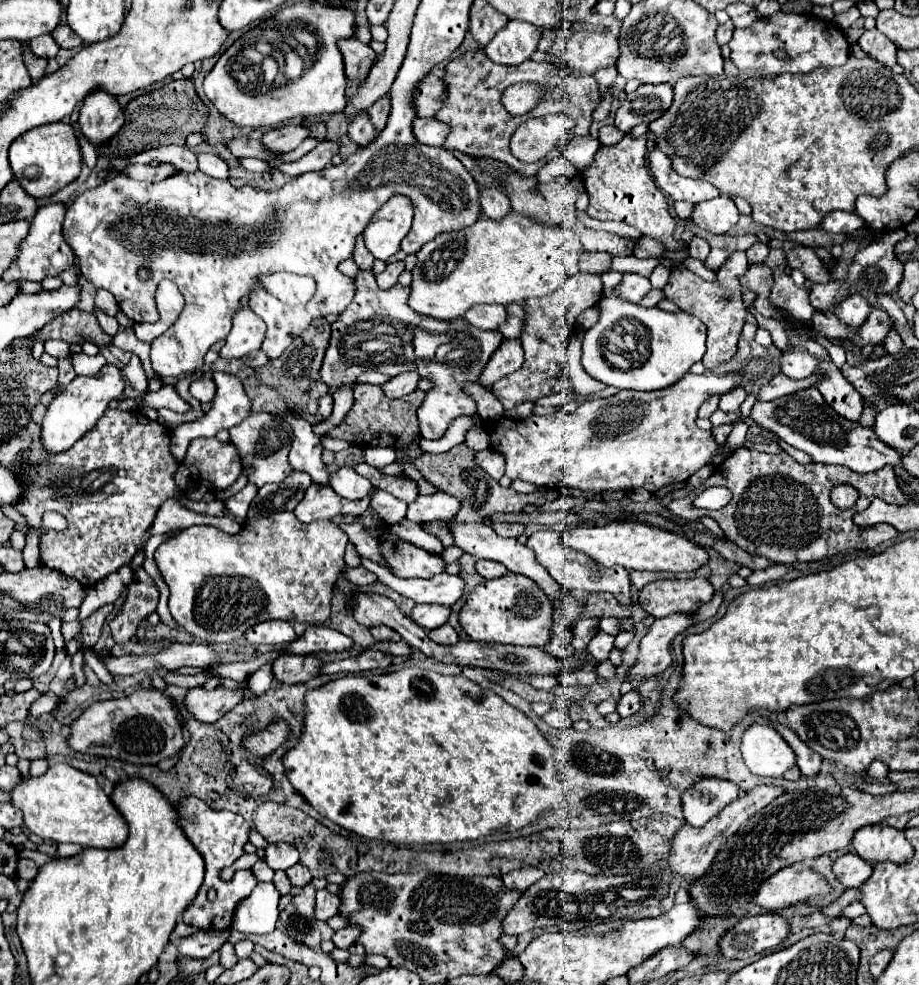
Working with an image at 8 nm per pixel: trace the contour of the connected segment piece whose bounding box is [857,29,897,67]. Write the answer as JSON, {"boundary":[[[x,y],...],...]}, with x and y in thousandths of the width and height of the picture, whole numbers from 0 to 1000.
{"boundary":[[[954,29],[941,31],[933,44],[935,44],[935,48],[937,48],[941,54],[946,54],[946,56],[952,58],[954,62],[963,64],[965,68],[974,66],[974,52],[976,52],[976,48],[974,48],[961,34],[956,34]]]}

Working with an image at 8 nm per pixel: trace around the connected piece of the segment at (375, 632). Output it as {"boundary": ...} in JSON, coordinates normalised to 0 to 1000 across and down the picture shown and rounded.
{"boundary":[[[406,637],[404,639],[404,645],[410,649],[410,651],[434,651],[436,647],[432,645],[432,641],[425,641],[423,637]]]}

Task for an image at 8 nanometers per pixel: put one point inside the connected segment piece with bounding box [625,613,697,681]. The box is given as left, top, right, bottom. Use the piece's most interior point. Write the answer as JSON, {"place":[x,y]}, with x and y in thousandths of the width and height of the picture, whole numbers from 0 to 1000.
{"place":[713,667]}

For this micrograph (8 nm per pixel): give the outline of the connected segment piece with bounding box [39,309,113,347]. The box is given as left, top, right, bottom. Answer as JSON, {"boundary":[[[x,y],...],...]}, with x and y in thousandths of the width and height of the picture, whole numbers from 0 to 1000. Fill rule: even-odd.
{"boundary":[[[77,314],[64,320],[64,324],[58,324],[55,328],[51,328],[51,332],[47,332],[42,342],[47,346],[69,344],[73,348],[88,348],[90,344],[97,344],[108,348],[110,352],[121,350],[121,344],[123,344],[116,338],[112,338],[112,334],[108,332],[108,326],[99,318],[92,318],[86,314]]]}

